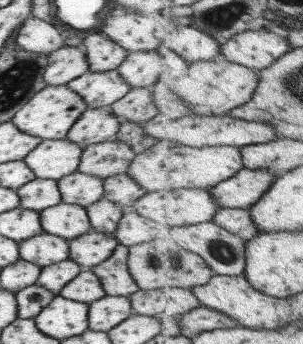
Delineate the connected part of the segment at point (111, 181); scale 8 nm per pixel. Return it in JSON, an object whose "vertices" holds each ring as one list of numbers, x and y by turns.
{"vertices":[[126,171,103,179,102,188,101,198,119,204,121,207,127,207,128,210,133,205,133,201,146,192]]}

